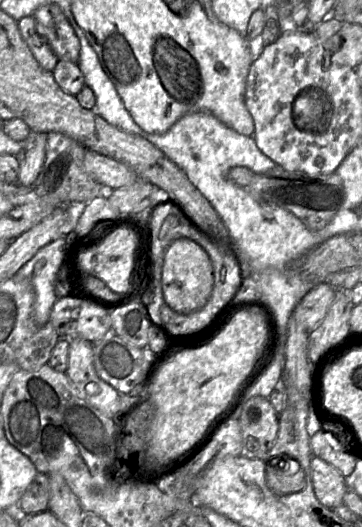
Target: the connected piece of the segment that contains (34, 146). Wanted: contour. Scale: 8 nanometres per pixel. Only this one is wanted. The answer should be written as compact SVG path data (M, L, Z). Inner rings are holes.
M34 132L22 142L22 151L18 156L20 171L18 183L21 186L32 186L43 168L47 145L47 133Z

